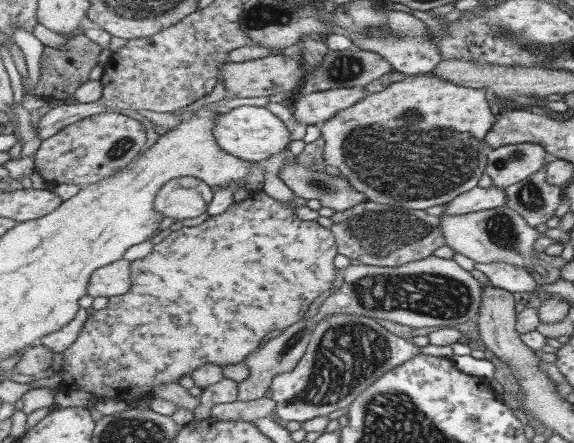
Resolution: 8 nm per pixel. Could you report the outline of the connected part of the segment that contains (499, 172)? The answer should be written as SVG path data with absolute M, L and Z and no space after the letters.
M532 142L499 146L487 154L485 172L494 186L505 189L538 172L548 156L543 146Z

